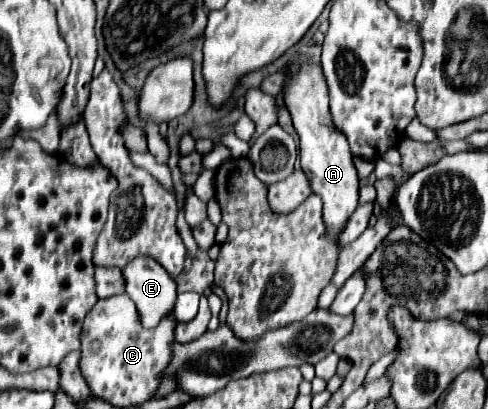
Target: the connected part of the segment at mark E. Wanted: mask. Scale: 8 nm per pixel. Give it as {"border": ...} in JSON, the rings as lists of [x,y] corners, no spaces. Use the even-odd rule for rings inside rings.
{"border":[[[148,255],[134,257],[132,263],[128,263],[122,269],[122,275],[124,275],[124,285],[126,285],[126,295],[136,303],[142,325],[146,329],[156,327],[160,323],[160,319],[174,309],[174,303],[176,303],[176,283],[174,283],[174,279],[164,271],[164,267],[160,267],[160,263],[156,263]]]}

